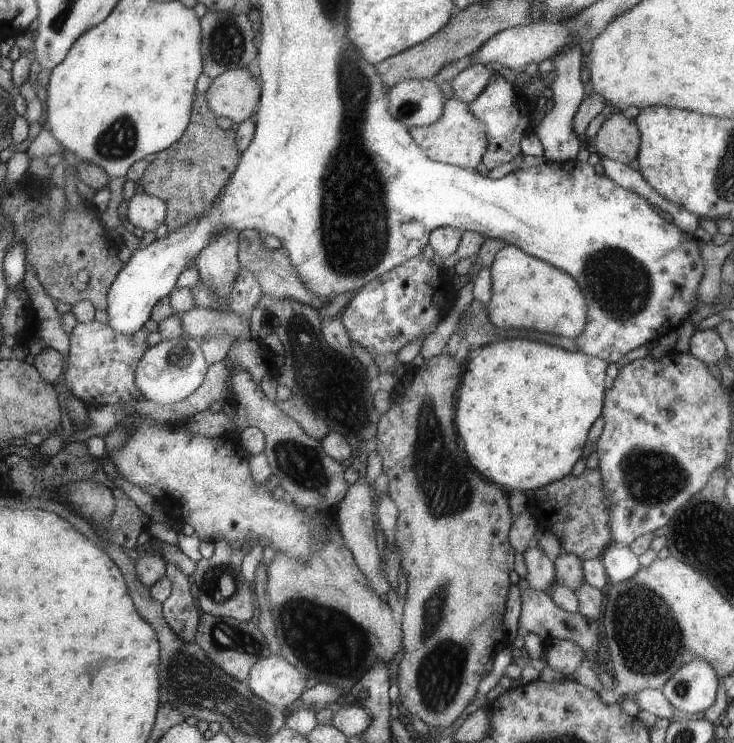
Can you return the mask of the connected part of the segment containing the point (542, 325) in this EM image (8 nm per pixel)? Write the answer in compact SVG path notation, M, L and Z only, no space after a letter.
M508 244L498 251L489 269L493 293L487 306L490 320L497 327L537 330L569 339L579 337L586 329L586 295L568 271Z

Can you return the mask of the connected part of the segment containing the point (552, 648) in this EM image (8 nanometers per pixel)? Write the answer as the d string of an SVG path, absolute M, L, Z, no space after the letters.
M544 638L544 650L543 660L564 678L570 678L585 659L585 652L579 644L564 639Z

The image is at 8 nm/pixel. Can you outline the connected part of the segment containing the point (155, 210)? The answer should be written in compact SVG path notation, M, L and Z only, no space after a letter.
M136 193L128 202L126 223L130 227L139 226L142 230L156 231L165 222L167 204L157 196Z

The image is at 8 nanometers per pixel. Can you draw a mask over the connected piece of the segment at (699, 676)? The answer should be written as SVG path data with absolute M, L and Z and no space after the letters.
M696 657L680 667L661 691L676 710L690 715L710 708L718 683L715 667L705 657Z

